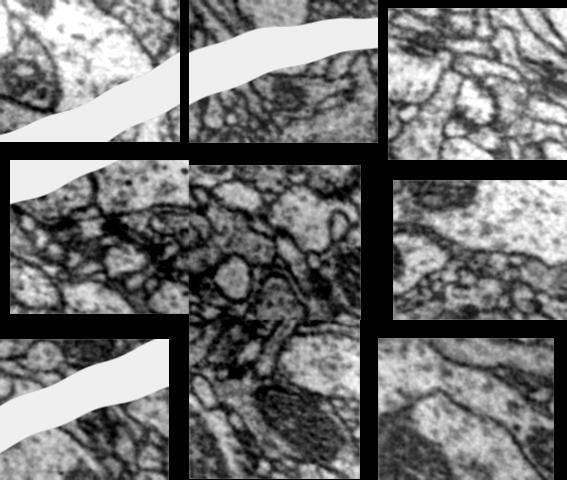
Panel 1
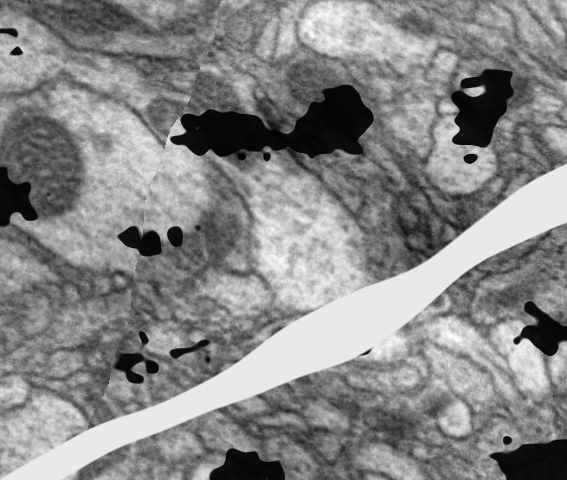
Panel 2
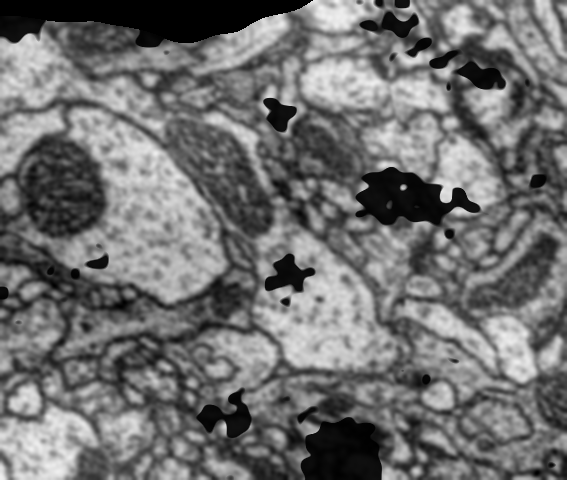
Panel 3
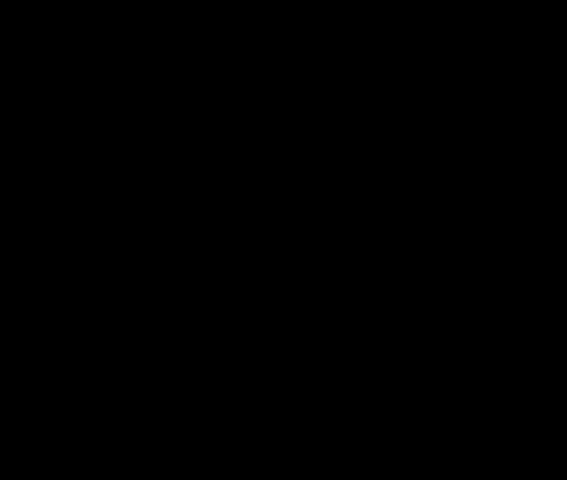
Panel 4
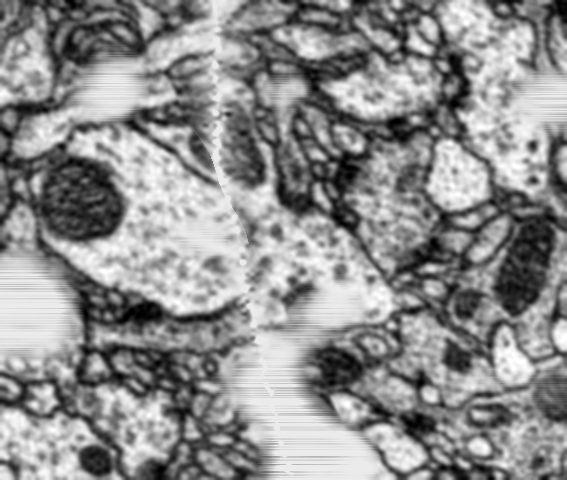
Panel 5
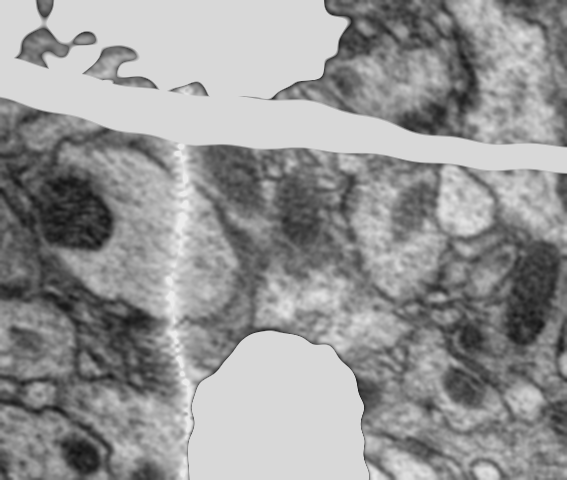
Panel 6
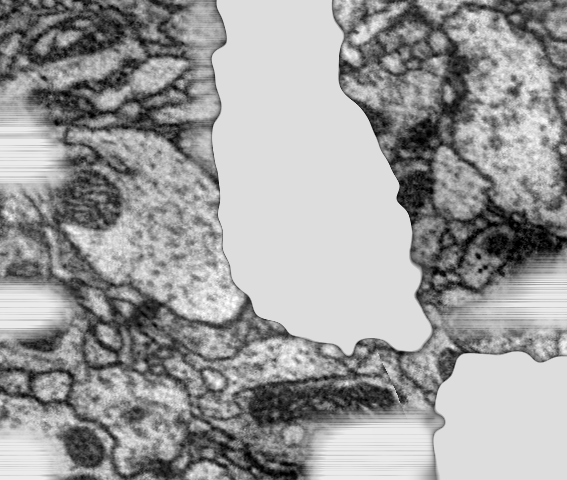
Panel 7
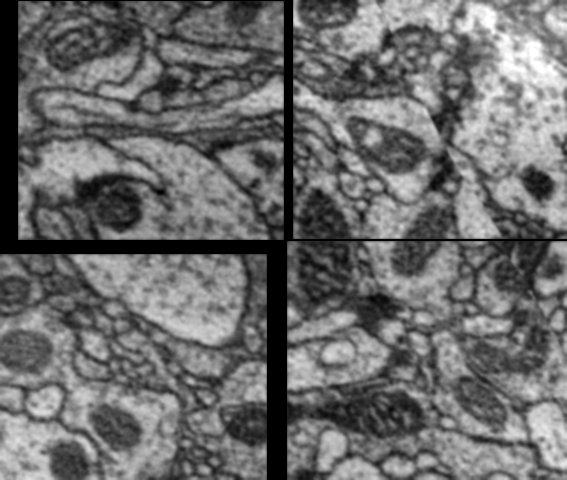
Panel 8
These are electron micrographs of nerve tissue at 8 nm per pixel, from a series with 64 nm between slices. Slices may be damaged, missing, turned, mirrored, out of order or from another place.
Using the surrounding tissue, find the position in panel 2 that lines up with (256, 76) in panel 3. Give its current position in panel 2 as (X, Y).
(255, 23)

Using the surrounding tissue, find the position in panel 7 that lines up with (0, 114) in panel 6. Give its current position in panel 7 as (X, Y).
(7, 96)

